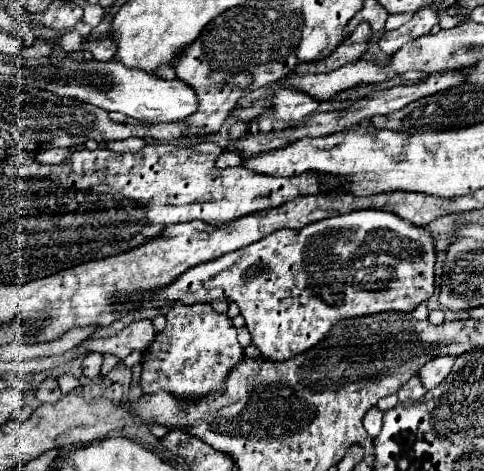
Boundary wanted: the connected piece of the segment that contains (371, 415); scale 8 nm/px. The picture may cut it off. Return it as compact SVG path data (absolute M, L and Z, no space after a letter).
M372 407L370 411L366 411L366 415L364 415L362 421L364 421L364 429L372 437L376 437L380 433L380 429L382 429L382 411L378 407Z

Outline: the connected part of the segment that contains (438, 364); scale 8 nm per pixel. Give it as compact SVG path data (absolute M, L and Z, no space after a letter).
M440 355L440 357L434 357L432 361L428 361L426 365L422 365L418 371L422 385L426 389L434 389L434 385L438 385L438 381L442 381L442 377L446 377L446 373L450 373L452 363L454 363L452 355Z

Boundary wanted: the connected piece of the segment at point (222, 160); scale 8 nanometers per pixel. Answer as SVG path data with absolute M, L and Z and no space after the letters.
M222 151L220 157L216 159L218 167L234 167L240 163L242 163L242 157L238 157L238 153L234 153L234 151Z

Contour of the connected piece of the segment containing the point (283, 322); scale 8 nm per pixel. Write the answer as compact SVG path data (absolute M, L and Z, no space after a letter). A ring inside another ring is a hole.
M366 209L358 213L346 213L342 217L328 217L326 221L306 225L306 229L282 229L270 237L264 237L262 241L256 241L254 245L190 267L186 273L158 291L126 297L120 303L122 309L128 311L164 307L172 301L234 301L240 307L240 315L244 317L252 335L252 343L258 347L262 357L270 361L286 361L296 353L310 349L310 345L316 345L330 331L330 325L342 317L360 317L364 313L380 313L386 309L410 313L416 305L428 301L434 295L434 263L436 253L426 229L410 225L392 213Z

